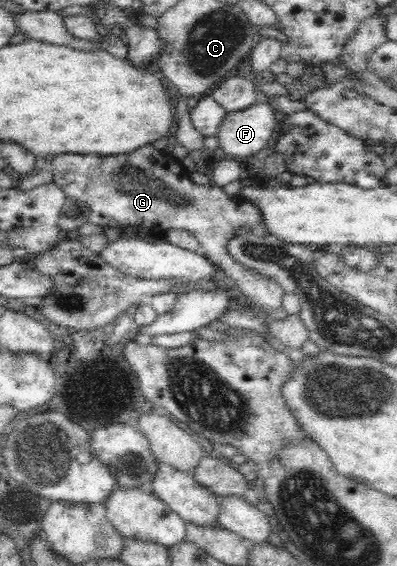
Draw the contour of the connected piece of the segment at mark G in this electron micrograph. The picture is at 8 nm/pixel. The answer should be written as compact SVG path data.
M143 145L135 152L118 155L63 153L54 156L51 165L54 183L66 196L58 219L64 235L74 234L82 223L120 228L131 225L152 236L164 233L165 229L191 232L208 255L208 260L219 263L228 279L238 285L260 313L281 309L283 288L271 278L232 259L227 250L227 241L233 237L235 227L265 233L261 214L241 195L230 199L214 183L192 183L190 172L183 167L180 159L171 155L169 149L157 150L151 145Z

